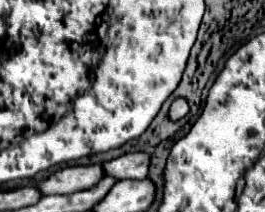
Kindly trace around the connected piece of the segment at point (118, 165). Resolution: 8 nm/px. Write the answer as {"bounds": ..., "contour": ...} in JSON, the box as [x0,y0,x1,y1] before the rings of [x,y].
{"bounds":[104,152,150,180],"contour":[[[148,152],[124,154],[124,156],[104,164],[106,176],[114,176],[118,180],[124,180],[124,178],[132,178],[132,180],[148,178],[148,170],[150,170],[150,154]]]}

